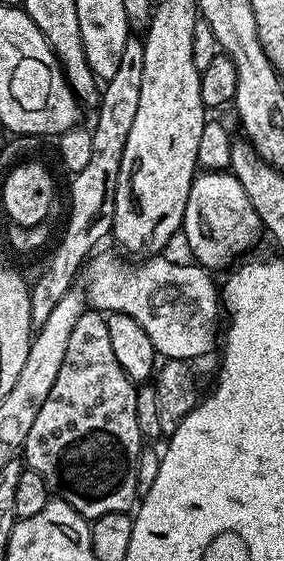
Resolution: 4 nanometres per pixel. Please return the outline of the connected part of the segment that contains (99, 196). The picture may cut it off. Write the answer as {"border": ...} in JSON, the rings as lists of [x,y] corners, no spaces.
{"border":[[[130,35],[126,47],[122,47],[122,60],[118,63],[118,72],[103,82],[100,90],[100,103],[95,110],[96,125],[91,126],[94,147],[90,160],[83,171],[72,178],[72,210],[68,213],[68,226],[64,229],[64,238],[60,246],[52,253],[48,266],[40,273],[40,278],[30,285],[30,319],[33,326],[46,323],[50,311],[77,284],[78,274],[83,270],[90,254],[103,237],[112,231],[114,219],[114,195],[118,187],[118,175],[122,167],[122,151],[126,151],[126,139],[138,111],[138,102],[142,96],[142,71],[146,64],[144,42],[139,36]]]}

